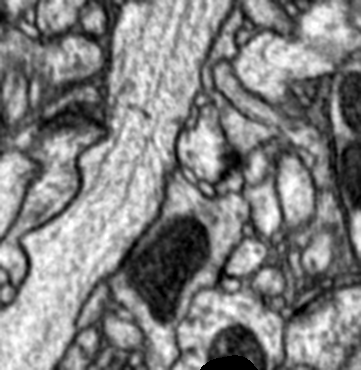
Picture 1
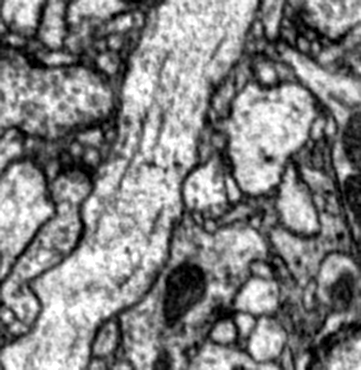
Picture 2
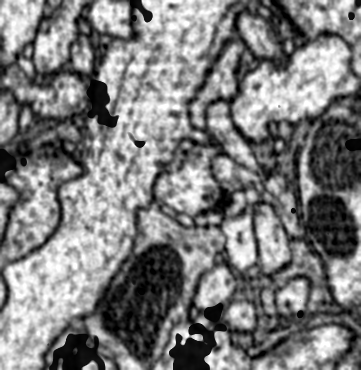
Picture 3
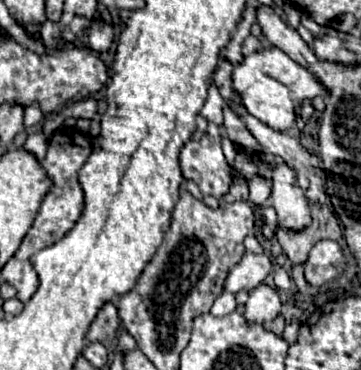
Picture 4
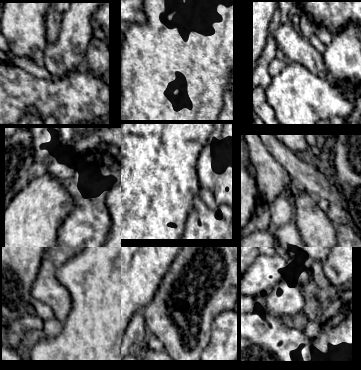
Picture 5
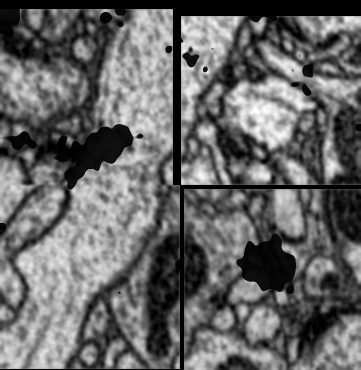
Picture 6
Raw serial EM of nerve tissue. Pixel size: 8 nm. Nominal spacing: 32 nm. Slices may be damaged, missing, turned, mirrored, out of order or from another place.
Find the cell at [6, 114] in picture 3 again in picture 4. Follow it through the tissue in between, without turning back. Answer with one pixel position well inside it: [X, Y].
[11, 122]

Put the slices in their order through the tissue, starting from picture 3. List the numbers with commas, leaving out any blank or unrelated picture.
3, 1, 5, 4, 6, 2

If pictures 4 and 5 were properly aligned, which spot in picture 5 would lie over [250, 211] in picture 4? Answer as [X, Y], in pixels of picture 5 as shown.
[272, 235]

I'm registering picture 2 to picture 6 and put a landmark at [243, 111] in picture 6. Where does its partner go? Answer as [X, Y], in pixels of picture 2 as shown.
[254, 117]

